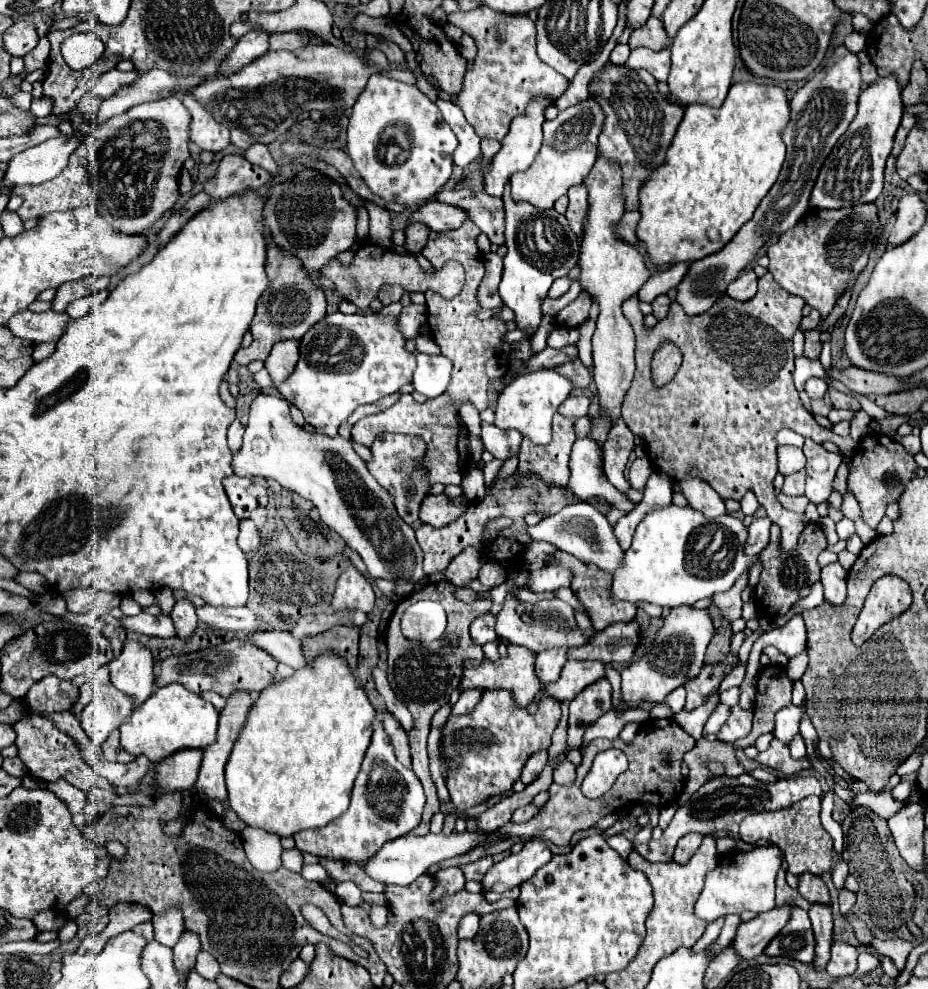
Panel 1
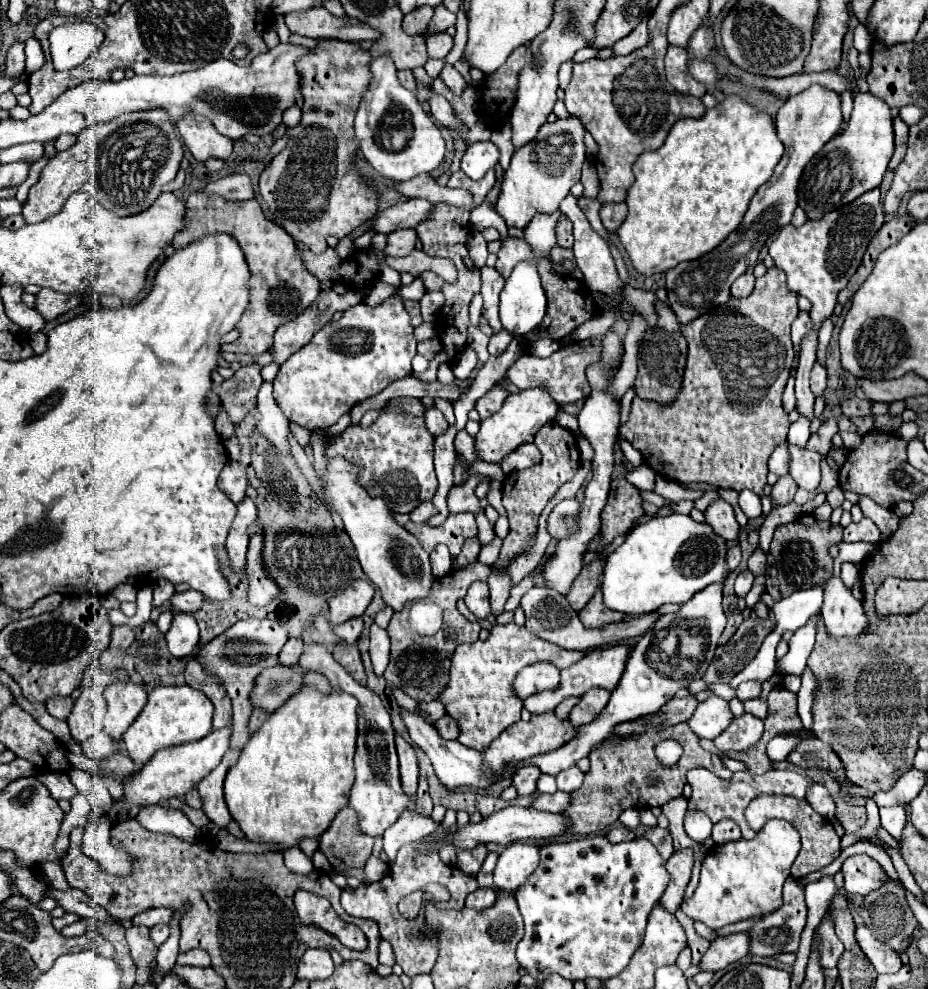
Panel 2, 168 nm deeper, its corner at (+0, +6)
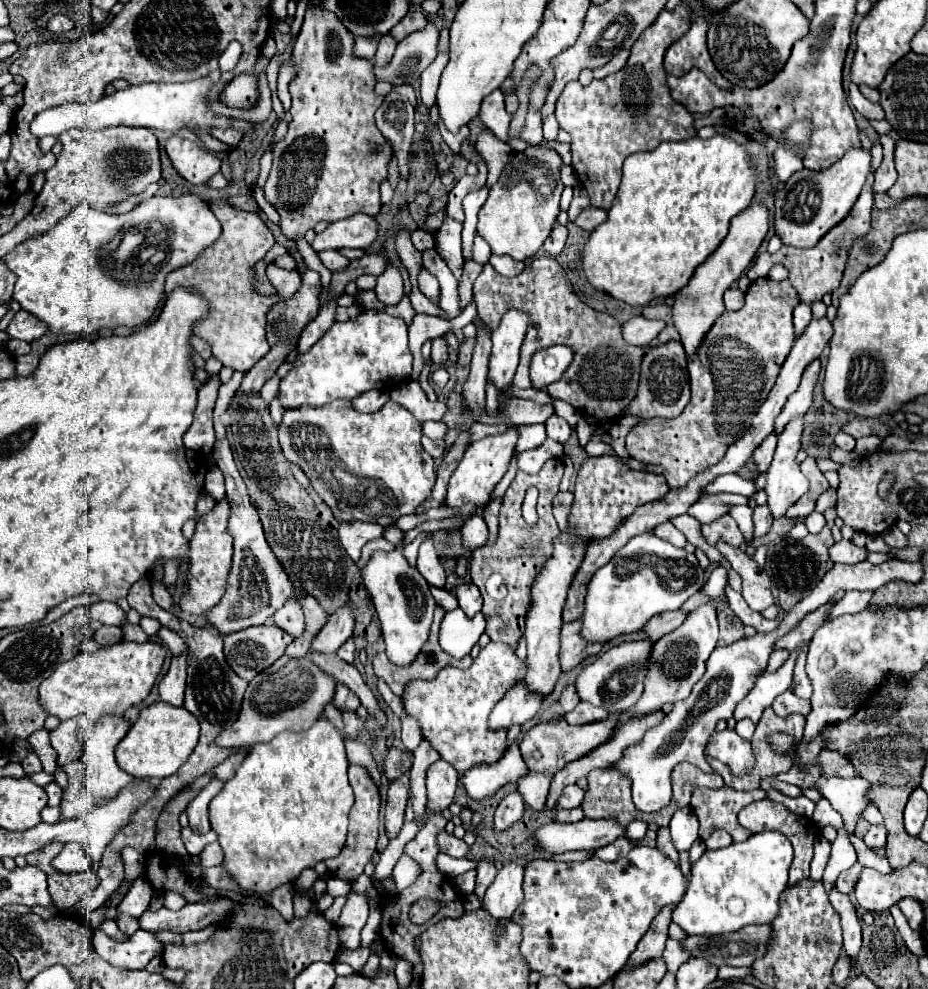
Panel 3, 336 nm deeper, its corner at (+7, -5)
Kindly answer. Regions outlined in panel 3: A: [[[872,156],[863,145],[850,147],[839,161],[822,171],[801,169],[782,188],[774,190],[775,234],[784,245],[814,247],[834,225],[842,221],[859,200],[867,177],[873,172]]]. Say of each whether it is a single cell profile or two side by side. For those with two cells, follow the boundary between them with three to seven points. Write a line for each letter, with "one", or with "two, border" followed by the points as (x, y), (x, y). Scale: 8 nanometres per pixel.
A: one

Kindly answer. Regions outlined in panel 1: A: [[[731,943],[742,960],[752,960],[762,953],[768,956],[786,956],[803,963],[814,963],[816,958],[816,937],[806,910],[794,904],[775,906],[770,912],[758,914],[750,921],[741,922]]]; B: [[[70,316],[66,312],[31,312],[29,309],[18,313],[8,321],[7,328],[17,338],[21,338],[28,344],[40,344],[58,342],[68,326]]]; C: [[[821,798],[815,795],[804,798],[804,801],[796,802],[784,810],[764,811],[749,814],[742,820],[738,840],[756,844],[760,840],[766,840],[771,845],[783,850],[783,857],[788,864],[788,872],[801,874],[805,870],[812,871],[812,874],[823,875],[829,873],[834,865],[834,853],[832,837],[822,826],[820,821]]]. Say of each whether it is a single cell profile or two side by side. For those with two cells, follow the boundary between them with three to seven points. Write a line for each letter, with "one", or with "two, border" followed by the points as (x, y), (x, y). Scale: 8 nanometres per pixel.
A: two, border (794, 905), (791, 908), (787, 923), (767, 944), (763, 950), (764, 952)
B: one
C: one

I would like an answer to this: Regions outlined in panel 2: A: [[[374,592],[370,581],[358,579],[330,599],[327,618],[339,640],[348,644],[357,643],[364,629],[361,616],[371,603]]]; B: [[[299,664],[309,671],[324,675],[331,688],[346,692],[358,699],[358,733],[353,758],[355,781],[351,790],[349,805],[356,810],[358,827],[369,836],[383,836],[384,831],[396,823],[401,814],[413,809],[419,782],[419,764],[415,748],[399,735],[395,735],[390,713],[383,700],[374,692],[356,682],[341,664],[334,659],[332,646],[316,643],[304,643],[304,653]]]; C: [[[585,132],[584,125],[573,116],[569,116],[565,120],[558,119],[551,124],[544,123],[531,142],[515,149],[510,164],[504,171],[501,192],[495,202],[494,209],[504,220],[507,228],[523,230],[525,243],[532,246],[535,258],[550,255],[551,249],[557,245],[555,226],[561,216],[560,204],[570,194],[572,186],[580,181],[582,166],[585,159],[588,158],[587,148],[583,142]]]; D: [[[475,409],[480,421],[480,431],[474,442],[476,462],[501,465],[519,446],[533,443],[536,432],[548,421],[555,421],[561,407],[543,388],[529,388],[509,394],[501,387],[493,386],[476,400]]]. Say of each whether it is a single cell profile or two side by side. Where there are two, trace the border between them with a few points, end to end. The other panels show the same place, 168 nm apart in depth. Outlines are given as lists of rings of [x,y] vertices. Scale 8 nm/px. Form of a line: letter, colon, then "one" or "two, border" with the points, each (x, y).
A: two, border (360, 617), (348, 619), (344, 623), (331, 625)
B: two, border (396, 736), (394, 738), (394, 746), (396, 748), (400, 783), (406, 793), (414, 795)
C: two, border (558, 212), (538, 214), (523, 230)
D: two, border (509, 394), (494, 413), (480, 421)

